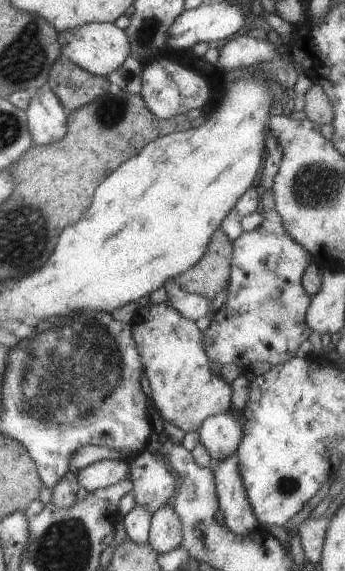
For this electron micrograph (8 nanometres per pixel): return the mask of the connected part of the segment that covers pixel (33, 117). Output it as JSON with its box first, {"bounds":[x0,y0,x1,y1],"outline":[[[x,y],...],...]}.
{"bounds":[24,90,67,145],"outline":[[[33,90],[24,113],[33,145],[57,142],[66,133],[67,112],[49,90]]]}

